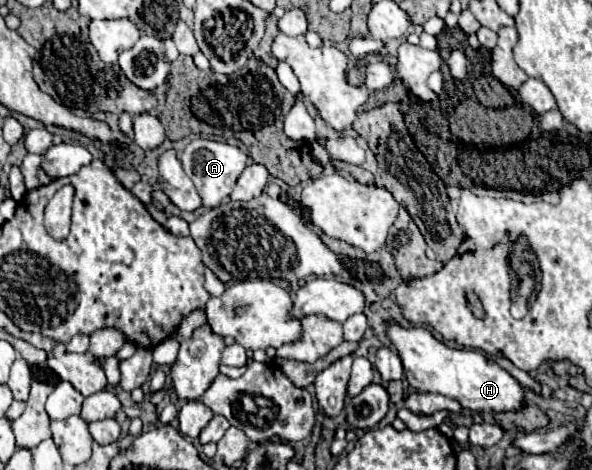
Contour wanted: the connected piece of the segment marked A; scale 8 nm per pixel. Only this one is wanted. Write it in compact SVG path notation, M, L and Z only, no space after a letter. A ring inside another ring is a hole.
M197 138L183 150L181 162L183 162L183 168L185 168L187 176L193 180L193 184L195 184L201 200L203 200L203 206L205 208L215 208L231 196L231 190L233 190L239 174L245 168L247 156L237 146L229 146L227 142Z

